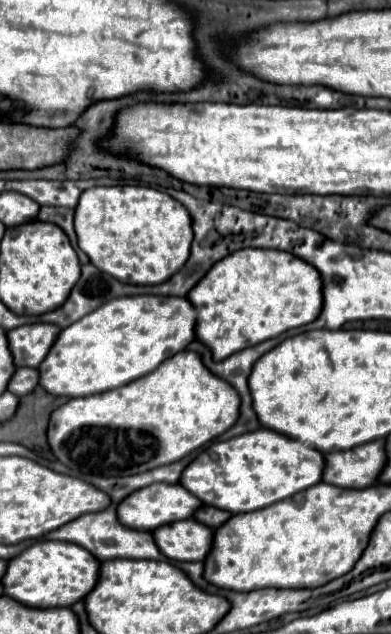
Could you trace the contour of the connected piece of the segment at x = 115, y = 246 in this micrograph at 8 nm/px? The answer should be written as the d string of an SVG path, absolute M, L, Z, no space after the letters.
M98 186L79 197L75 209L75 231L81 251L91 263L133 285L157 285L175 275L189 257L193 241L191 215L167 193L145 186Z

